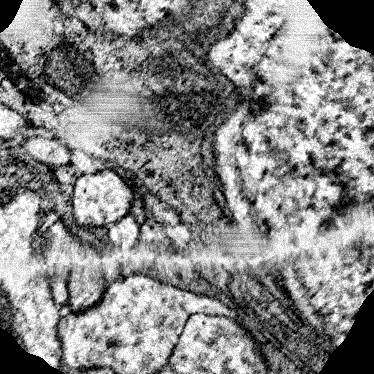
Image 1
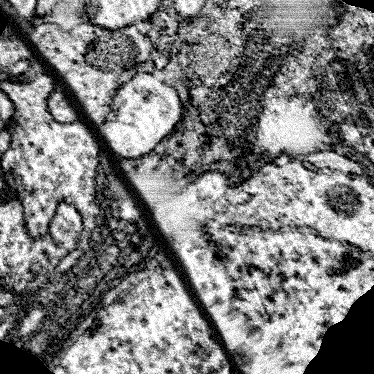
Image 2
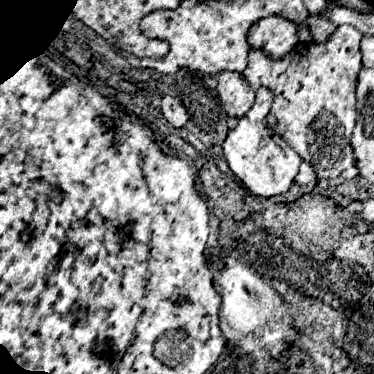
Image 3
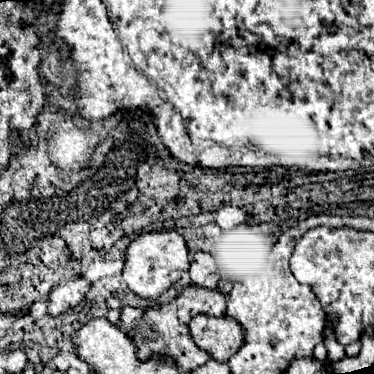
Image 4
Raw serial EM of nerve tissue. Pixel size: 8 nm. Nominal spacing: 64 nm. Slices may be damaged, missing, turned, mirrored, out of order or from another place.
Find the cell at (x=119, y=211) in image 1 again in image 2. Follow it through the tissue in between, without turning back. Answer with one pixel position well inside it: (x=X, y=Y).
(x=145, y=115)

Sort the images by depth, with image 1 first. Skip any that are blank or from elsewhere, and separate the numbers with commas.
1, 4, 2, 3

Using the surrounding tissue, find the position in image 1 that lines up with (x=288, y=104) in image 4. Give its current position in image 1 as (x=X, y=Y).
(x=312, y=234)

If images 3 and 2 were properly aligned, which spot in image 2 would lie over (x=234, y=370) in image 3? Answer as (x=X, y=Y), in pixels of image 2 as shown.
(x=353, y=136)

